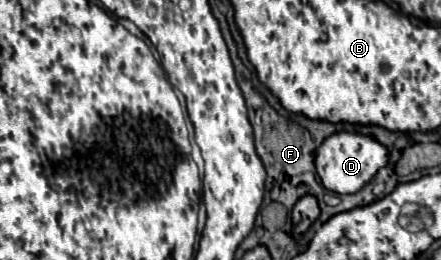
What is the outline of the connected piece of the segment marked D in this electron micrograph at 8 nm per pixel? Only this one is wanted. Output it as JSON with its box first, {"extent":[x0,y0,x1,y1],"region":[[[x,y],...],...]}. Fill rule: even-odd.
{"extent":[317,132,389,194],"region":[[[339,132],[329,136],[321,148],[317,150],[317,174],[323,182],[323,186],[337,194],[355,194],[359,192],[379,168],[383,168],[389,162],[389,152],[379,142],[375,142],[369,136],[361,136],[355,132]]]}

